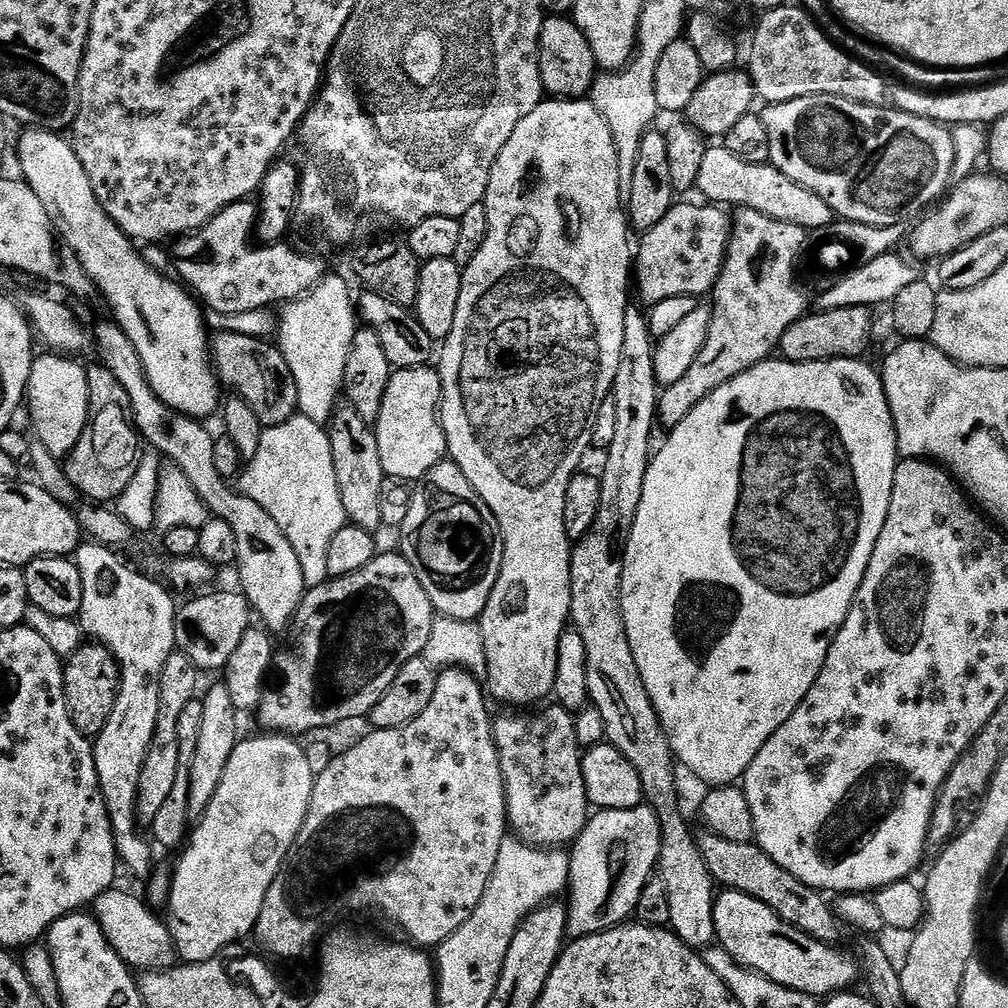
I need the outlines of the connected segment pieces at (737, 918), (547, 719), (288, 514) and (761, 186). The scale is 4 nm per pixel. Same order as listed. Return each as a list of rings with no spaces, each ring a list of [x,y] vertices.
[[[724,890],[716,897],[714,906],[714,926],[716,927],[716,939],[719,947],[725,948],[743,968],[752,968],[761,972],[766,978],[774,983],[780,983],[790,990],[804,992],[815,998],[827,998],[841,990],[844,990],[844,980],[849,980],[852,985],[857,983],[858,978],[852,975],[852,967],[857,964],[853,957],[843,956],[838,947],[831,943],[824,943],[814,937],[787,924],[774,909],[758,902],[758,898],[750,898],[741,892]]]
[[[551,707],[541,712],[512,710],[509,716],[497,715],[492,725],[504,779],[508,823],[519,839],[533,846],[571,845],[579,838],[581,830],[590,819],[586,782],[582,778],[582,747],[575,733],[576,716],[567,708]]]
[[[301,414],[273,428],[264,428],[258,452],[243,465],[238,482],[238,491],[258,502],[274,518],[298,554],[306,589],[329,583],[326,550],[334,534],[349,523],[338,490],[329,433]]]
[[[722,144],[707,147],[696,186],[711,203],[758,210],[778,222],[790,222],[805,230],[827,229],[834,220],[830,206],[826,206],[818,194],[806,190],[806,186],[798,186],[798,182],[786,178],[786,174],[782,174],[782,170],[773,167],[771,163],[750,162],[734,155]]]

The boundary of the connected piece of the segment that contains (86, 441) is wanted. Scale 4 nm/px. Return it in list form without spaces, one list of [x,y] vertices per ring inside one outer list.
[[[89,365],[87,369],[93,407],[87,428],[78,442],[80,452],[74,450],[66,457],[67,477],[81,497],[92,502],[112,502],[126,490],[126,482],[134,478],[136,461],[141,454],[140,436],[130,419],[129,398],[122,384],[104,365]]]

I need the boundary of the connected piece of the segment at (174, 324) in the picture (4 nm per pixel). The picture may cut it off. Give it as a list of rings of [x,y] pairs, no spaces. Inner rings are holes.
[[[35,126],[29,127],[20,136],[20,145],[17,146],[16,152],[20,155],[20,172],[19,175],[22,179],[29,184],[31,190],[34,190],[35,194],[38,194],[39,201],[42,202],[46,208],[46,212],[50,216],[53,222],[53,226],[56,229],[59,239],[63,241],[65,245],[68,245],[70,250],[73,251],[78,262],[85,268],[86,274],[89,278],[96,283],[99,288],[101,297],[112,307],[115,323],[118,324],[122,331],[125,332],[125,336],[134,344],[134,349],[138,352],[138,358],[141,359],[142,366],[145,368],[145,376],[148,379],[150,387],[154,394],[162,400],[168,407],[172,407],[173,410],[180,412],[184,416],[190,416],[193,418],[205,418],[212,411],[219,409],[222,404],[222,397],[220,398],[220,392],[222,393],[222,385],[217,377],[215,367],[210,355],[210,332],[204,329],[204,316],[201,305],[198,303],[197,297],[193,295],[191,291],[183,283],[171,280],[171,275],[159,272],[156,268],[152,268],[144,261],[141,249],[137,247],[133,241],[129,240],[128,235],[119,228],[114,221],[106,214],[106,210],[102,210],[102,206],[98,202],[98,198],[94,194],[94,188],[90,186],[90,178],[86,178],[86,170],[82,170],[82,162],[78,162],[78,154],[73,150],[71,143],[67,139],[64,140],[63,135],[57,134],[55,131],[47,128],[38,128]]]

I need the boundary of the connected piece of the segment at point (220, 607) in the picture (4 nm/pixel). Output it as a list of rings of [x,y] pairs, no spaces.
[[[239,591],[212,592],[209,596],[200,596],[189,604],[181,603],[176,614],[176,648],[198,670],[218,668],[224,670],[250,630],[248,624],[254,620],[254,612],[247,597]]]

